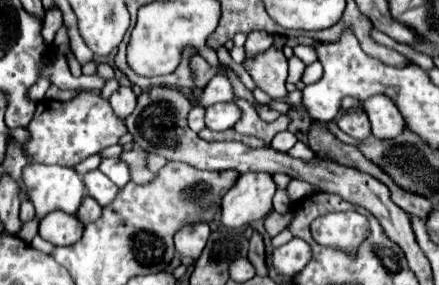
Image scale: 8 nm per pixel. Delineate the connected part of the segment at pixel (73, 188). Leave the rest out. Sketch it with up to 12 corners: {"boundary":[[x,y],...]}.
{"boundary":[[28,165],[24,187],[36,209],[20,237],[54,209],[76,213],[86,193],[72,167]]}

